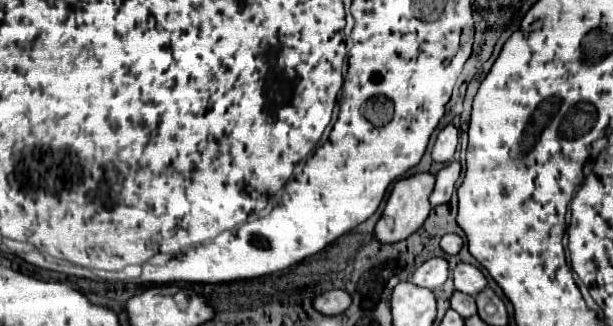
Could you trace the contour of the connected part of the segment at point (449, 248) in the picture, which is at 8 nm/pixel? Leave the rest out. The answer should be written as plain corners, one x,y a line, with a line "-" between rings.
445,234
445,236
441,238
441,250
443,250
445,254
455,256
455,254
459,254
461,246
463,246
463,240
461,240
457,234

